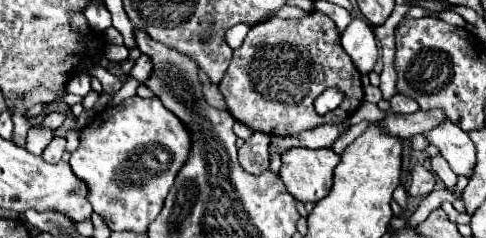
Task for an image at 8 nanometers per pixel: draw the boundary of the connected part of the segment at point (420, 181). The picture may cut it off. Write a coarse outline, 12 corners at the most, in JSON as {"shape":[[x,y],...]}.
{"shape":[[416,166],[408,196],[430,194],[436,184],[434,174]]}

